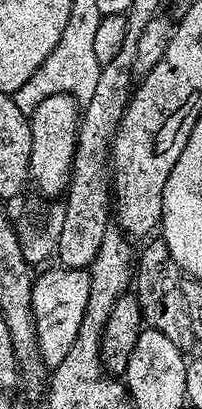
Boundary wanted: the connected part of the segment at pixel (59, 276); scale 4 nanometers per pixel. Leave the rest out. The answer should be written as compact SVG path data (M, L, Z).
M58 270L45 272L31 285L31 307L35 311L37 341L41 349L41 357L51 369L61 365L61 357L69 353L69 345L73 345L73 340L77 337L77 329L81 329L81 317L85 317L85 305L89 305L91 284L90 270Z

